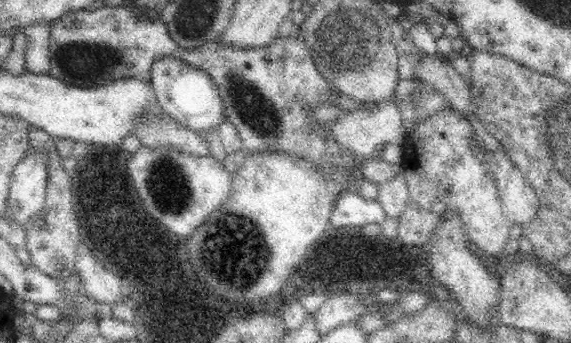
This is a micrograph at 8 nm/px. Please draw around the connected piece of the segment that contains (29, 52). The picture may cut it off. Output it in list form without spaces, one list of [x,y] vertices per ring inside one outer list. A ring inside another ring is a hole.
[[[46,24],[25,30],[27,49],[25,50],[25,70],[37,76],[49,76],[51,72],[51,52],[49,36],[51,27]]]

